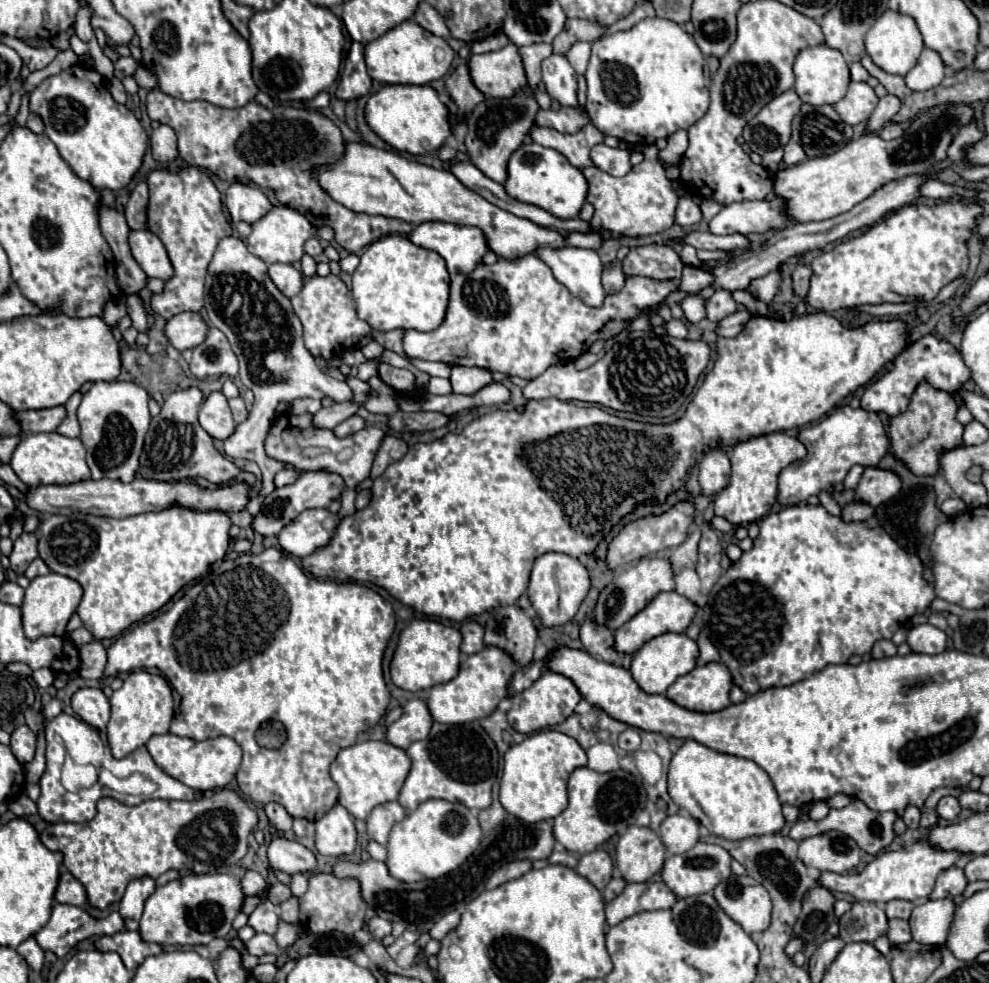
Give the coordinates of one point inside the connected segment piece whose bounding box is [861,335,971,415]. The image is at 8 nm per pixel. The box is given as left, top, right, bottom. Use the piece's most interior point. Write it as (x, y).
(930, 358)

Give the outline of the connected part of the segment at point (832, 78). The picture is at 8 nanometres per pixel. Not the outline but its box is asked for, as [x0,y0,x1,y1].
[795,43,851,107]

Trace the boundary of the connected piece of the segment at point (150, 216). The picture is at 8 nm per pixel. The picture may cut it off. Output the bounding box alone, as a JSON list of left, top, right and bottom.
[147,167,231,319]

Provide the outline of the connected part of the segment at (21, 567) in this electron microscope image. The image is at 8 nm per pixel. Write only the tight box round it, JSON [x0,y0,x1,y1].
[9,533,37,575]

